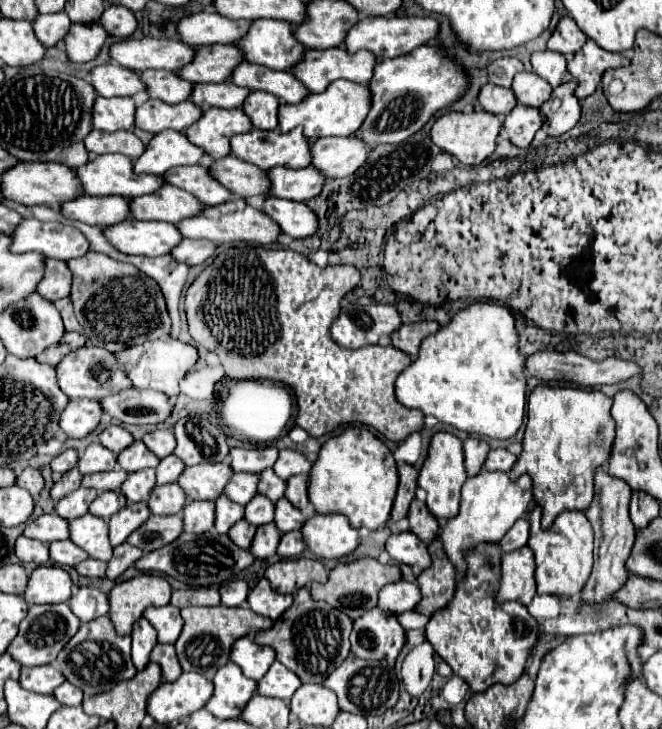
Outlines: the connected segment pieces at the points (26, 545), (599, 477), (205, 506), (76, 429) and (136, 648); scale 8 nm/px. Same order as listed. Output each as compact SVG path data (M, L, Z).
M20 536L16 540L14 552L22 562L34 562L34 564L46 564L48 562L48 544L30 540L26 536Z
M604 466L596 468L594 472L594 498L586 510L588 520L592 522L596 540L594 540L594 568L592 574L582 590L584 602L604 602L608 600L628 578L628 570L624 568L624 562L632 550L636 528L632 526L630 514L630 486L626 482L620 482L620 478L612 478Z
M188 502L182 510L184 532L202 534L214 526L214 502Z
M76 398L70 400L68 406L60 414L60 428L68 438L82 438L90 434L102 418L102 406L98 400Z
M138 618L132 630L132 662L138 670L142 670L148 664L154 644L156 644L156 630L146 622L146 618Z

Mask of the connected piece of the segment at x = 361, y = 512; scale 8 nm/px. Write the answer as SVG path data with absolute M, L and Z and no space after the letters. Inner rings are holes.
M348 426L342 434L332 436L322 444L316 462L308 474L308 498L316 512L338 512L350 520L352 528L376 530L390 516L394 494L398 488L396 462L388 446L370 430Z

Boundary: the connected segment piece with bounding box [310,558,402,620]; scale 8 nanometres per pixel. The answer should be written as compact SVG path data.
M358 558L352 562L336 564L330 570L326 584L310 584L310 592L314 600L324 600L330 606L344 610L352 620L360 618L364 612L368 612L378 602L378 590L390 582L398 582L402 579L400 567L396 564L380 564L372 562L372 558Z

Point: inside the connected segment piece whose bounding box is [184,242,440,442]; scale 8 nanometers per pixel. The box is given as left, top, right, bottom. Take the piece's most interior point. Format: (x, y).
(266, 312)

